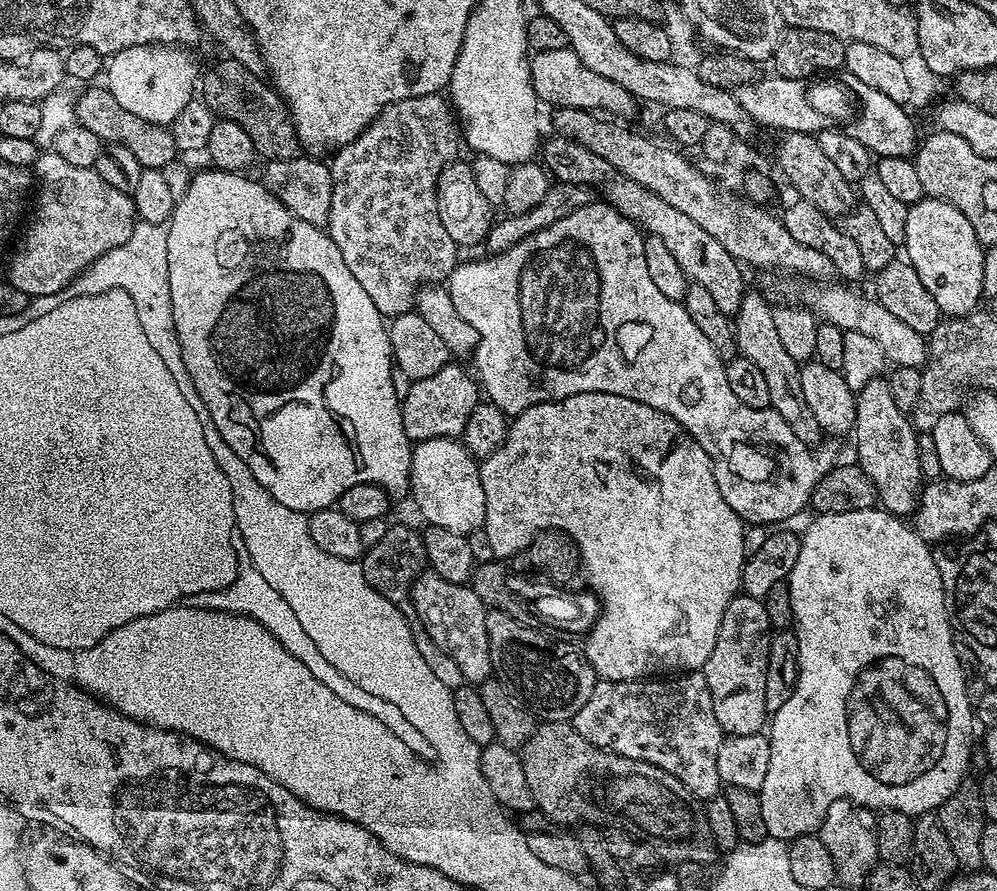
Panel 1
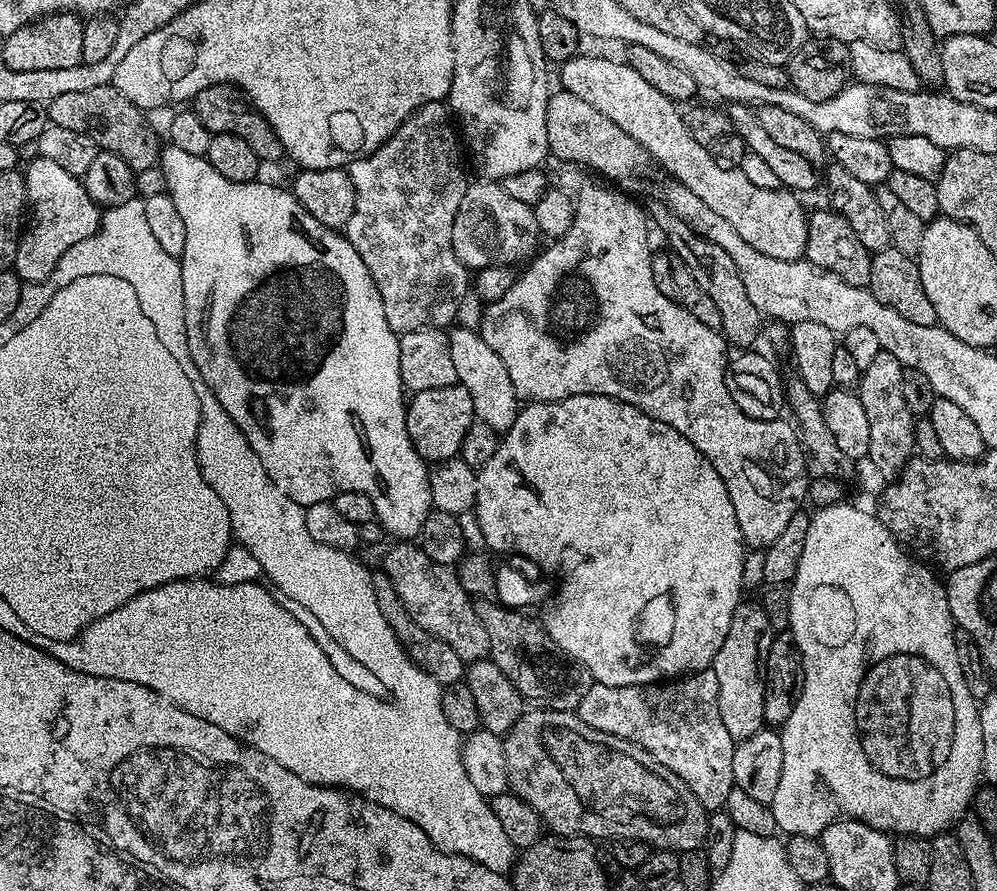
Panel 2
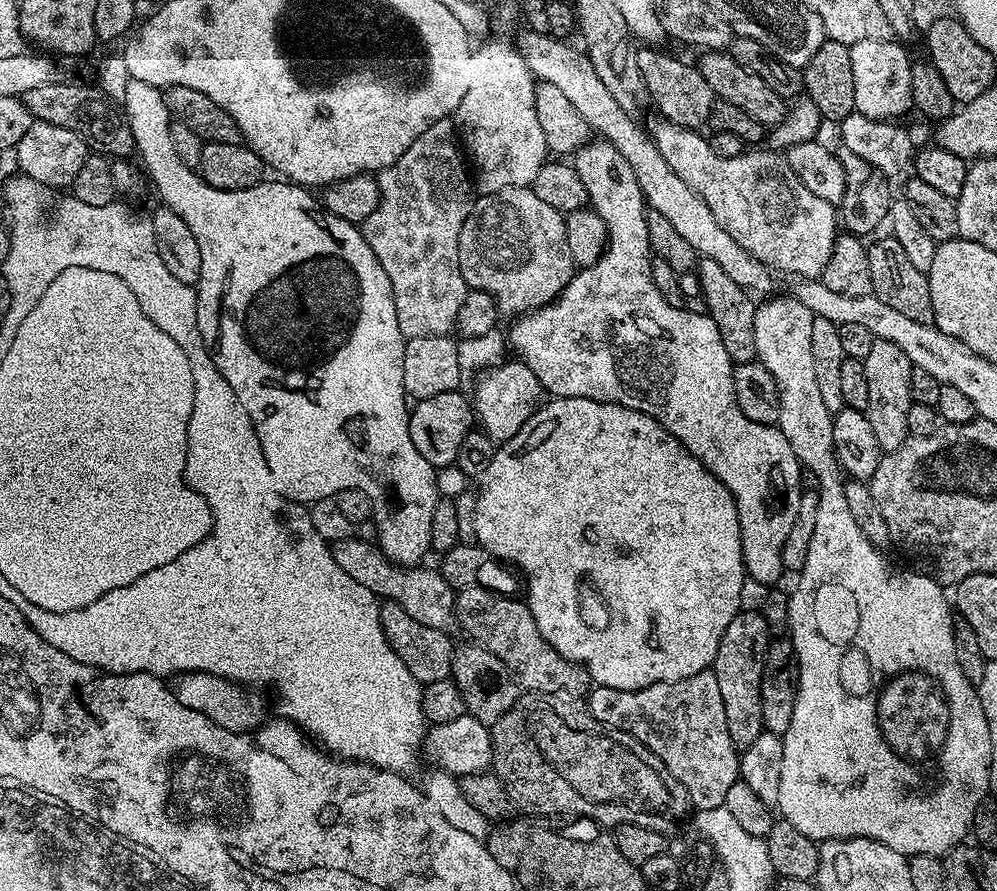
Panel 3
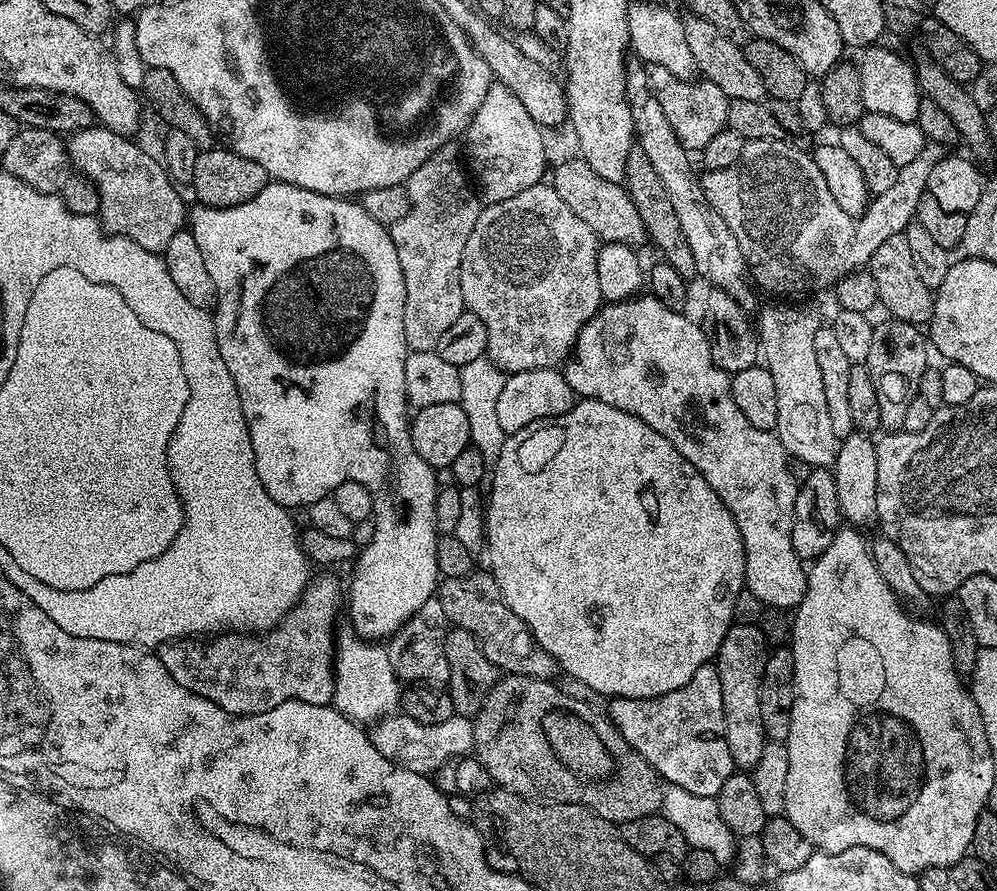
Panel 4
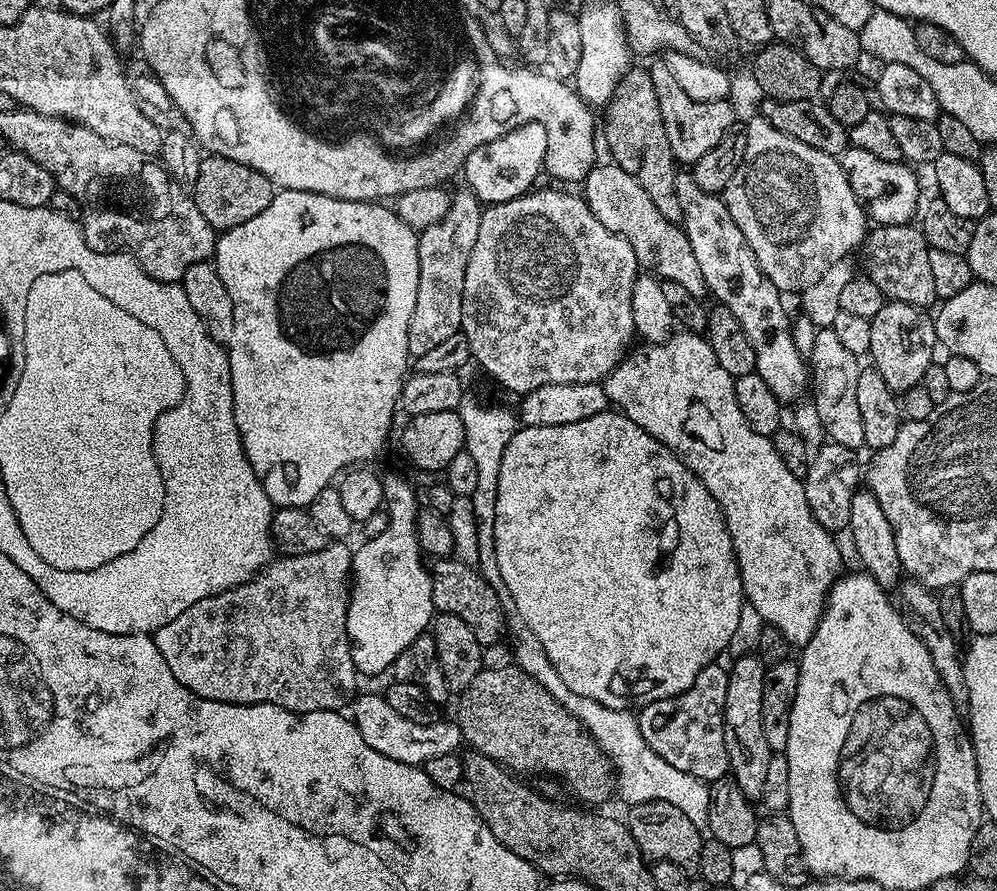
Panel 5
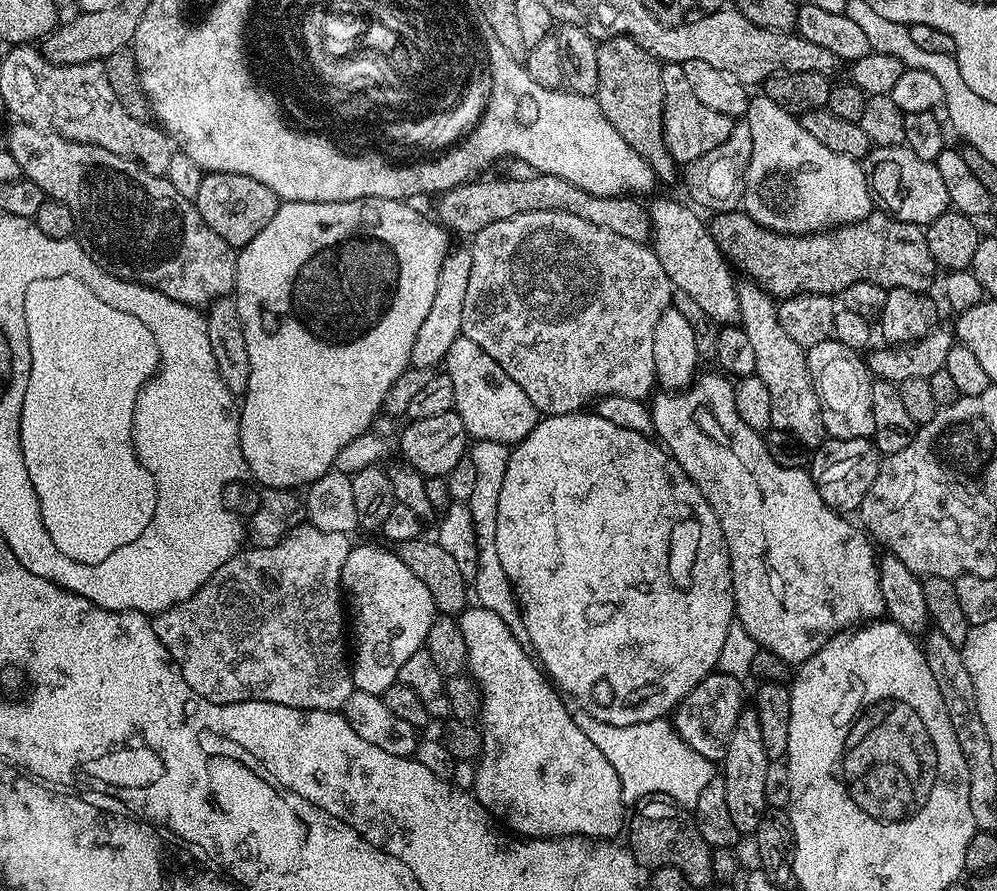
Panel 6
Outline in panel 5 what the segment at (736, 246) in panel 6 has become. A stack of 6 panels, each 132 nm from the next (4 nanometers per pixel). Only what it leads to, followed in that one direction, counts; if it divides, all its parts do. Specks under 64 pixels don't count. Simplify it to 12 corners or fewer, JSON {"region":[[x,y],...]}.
{"region":[[923,231],[867,233],[874,286],[928,310],[938,300]]}

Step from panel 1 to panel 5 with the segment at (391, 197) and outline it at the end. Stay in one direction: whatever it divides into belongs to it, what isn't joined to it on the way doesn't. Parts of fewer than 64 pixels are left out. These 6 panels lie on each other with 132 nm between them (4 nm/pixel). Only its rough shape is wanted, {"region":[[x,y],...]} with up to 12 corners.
{"region":[[453,191],[419,233],[409,357],[460,331],[482,205]]}

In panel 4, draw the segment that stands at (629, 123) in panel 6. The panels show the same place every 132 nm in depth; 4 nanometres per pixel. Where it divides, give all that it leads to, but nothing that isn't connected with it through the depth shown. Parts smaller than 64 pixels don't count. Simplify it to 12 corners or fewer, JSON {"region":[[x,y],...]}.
{"region":[[639,146],[623,185],[647,239],[684,280],[698,273],[674,205]]}

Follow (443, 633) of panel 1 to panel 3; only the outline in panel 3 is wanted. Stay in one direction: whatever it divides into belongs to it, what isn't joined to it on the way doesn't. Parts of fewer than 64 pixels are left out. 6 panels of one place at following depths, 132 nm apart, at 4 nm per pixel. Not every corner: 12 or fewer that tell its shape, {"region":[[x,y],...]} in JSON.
{"region":[[355,538],[334,562],[414,622],[455,629],[456,592],[439,571],[393,564]]}

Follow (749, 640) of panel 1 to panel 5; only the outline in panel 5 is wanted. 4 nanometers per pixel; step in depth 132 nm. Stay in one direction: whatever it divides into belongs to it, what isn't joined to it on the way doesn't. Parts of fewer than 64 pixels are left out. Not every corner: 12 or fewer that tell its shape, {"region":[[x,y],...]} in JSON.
{"region":[[759,655],[735,657],[726,686],[731,779],[756,802],[770,771]]}

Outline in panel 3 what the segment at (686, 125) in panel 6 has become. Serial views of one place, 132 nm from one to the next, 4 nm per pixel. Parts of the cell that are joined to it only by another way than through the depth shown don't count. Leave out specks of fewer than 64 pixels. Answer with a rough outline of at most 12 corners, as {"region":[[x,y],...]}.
{"region":[[637,47],[649,101],[700,130],[717,97],[695,63]]}

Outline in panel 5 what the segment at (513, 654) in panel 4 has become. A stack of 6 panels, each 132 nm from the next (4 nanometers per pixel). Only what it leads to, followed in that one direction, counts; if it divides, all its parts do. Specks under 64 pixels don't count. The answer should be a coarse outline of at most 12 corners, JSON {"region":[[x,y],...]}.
{"region":[[433,559],[432,606],[482,646],[506,636],[504,607],[479,567]]}

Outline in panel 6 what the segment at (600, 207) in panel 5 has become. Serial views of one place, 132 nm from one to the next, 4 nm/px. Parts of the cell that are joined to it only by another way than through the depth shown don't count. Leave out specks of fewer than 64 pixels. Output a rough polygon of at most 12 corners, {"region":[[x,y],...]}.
{"region":[[650,204],[650,247],[676,292],[739,325],[733,269],[695,207]]}

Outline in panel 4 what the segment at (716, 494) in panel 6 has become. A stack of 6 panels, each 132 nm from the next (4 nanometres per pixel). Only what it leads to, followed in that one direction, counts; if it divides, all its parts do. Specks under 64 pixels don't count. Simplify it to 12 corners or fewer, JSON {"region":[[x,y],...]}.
{"region":[[651,294],[580,327],[562,371],[722,498],[744,583],[796,609],[798,485],[688,314]]}

